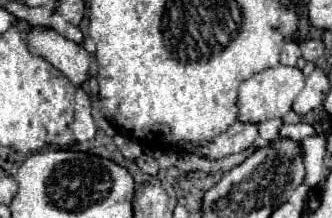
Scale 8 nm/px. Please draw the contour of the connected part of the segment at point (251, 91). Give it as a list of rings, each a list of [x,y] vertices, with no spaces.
[[[278,64],[274,68],[258,72],[256,76],[250,76],[248,80],[244,80],[238,88],[238,98],[236,98],[238,120],[246,124],[256,124],[272,118],[282,118],[286,112],[290,112],[294,98],[300,94],[302,88],[304,88],[304,76],[298,68]]]

